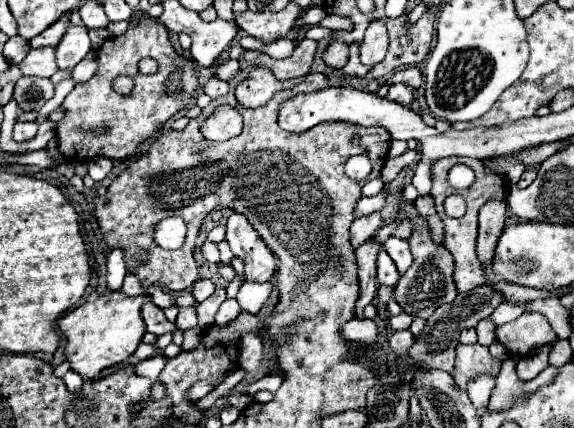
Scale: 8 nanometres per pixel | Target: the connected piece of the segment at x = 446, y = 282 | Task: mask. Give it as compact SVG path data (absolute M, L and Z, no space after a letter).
M397 193L397 199L399 199L397 209L411 221L411 225L415 225L415 233L409 239L411 253L413 253L415 261L407 269L407 273L401 275L401 279L399 279L397 287L395 287L395 299L403 307L405 313L409 313L413 317L427 319L427 317L431 317L431 313L435 313L435 309L439 305L451 303L457 297L457 287L455 287L455 281L453 281L455 263L453 263L453 255L447 251L447 247L437 245L433 241L431 229L427 225L427 219L417 213L415 205L409 203L409 201L403 201L403 193Z

